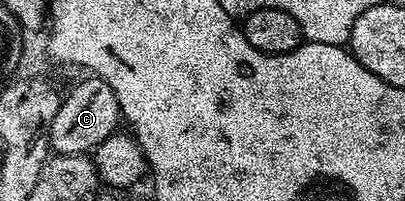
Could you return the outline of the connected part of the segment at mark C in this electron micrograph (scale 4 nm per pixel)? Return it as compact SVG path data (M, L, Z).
M88 76L69 94L65 93L60 100L60 107L48 129L48 145L52 154L88 154L102 145L110 135L117 133L121 125L122 115L118 96L114 96L114 88L101 78Z

